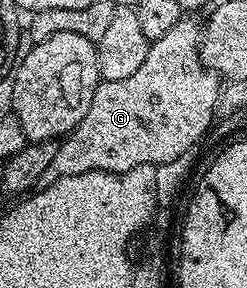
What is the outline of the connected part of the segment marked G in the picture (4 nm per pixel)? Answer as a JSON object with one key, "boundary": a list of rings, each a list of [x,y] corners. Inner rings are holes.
{"boundary":[[[194,20],[179,21],[177,27],[161,35],[161,39],[150,42],[145,63],[141,63],[141,68],[129,75],[129,79],[100,80],[93,103],[89,103],[89,111],[85,111],[85,119],[81,119],[81,123],[77,123],[77,127],[58,144],[53,163],[49,163],[45,175],[41,175],[39,189],[47,189],[57,179],[69,175],[85,175],[89,171],[124,173],[133,171],[133,167],[169,163],[192,152],[190,149],[206,135],[211,120],[216,120],[221,78],[218,73],[212,73],[199,57],[201,29],[191,21]]]}

